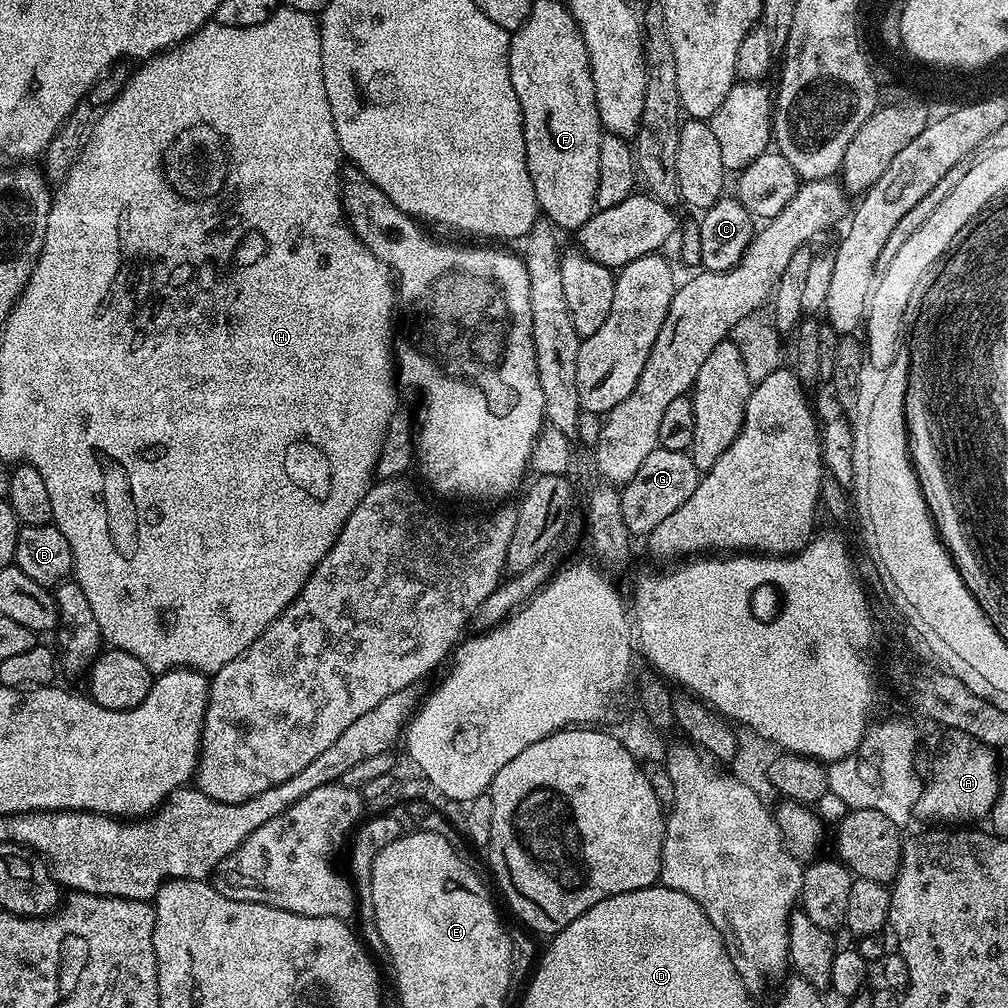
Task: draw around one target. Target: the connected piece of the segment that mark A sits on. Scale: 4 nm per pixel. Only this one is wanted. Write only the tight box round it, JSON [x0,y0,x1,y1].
[913,731,1000,826]

